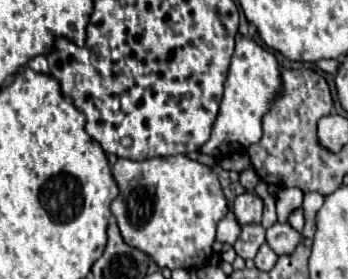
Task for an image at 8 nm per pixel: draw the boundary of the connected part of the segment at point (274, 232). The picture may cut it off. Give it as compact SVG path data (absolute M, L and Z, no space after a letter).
M275 223L267 229L267 243L277 255L291 255L299 243L303 243L303 235L295 231L289 223Z

